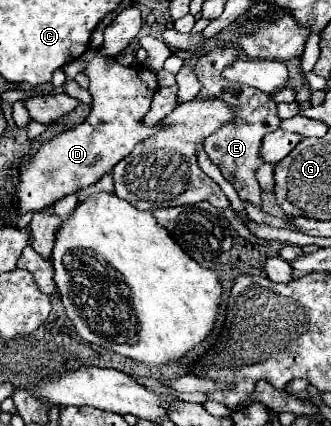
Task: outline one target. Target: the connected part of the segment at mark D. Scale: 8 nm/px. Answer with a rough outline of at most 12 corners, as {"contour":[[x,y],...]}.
{"contour":[[92,47],[92,111],[20,171],[20,211],[110,173],[140,139],[158,79]]}

